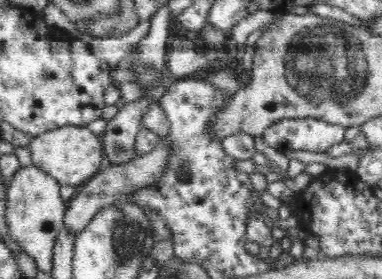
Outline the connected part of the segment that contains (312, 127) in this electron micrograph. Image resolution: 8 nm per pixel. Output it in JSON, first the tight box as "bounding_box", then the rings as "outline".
{"bounding_box":[261,118,346,152],"outline":[[[279,118],[269,128],[261,132],[263,141],[278,151],[310,150],[311,152],[325,152],[329,146],[343,142],[346,127],[339,124],[329,124],[318,118]]]}

